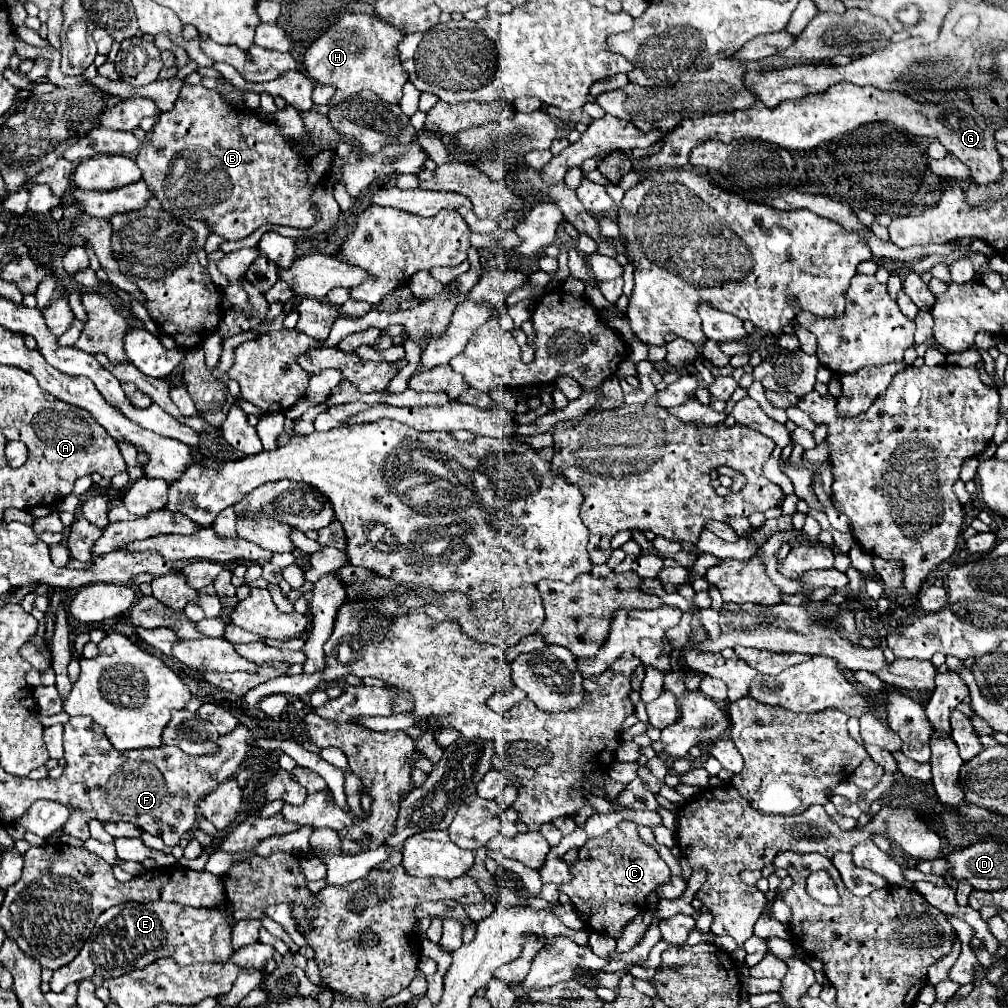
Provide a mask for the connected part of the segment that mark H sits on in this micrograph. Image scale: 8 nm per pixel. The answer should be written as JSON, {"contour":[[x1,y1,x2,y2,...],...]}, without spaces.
{"contour":[[341,12,335,22,305,50,303,64,307,76,319,84,335,86,335,94,329,100,331,108,361,90,375,92,383,102,399,104,401,88,407,82,407,72,403,70,397,54,397,44,403,36,405,34,401,34,401,30,387,26,387,22,379,22,371,14]]}

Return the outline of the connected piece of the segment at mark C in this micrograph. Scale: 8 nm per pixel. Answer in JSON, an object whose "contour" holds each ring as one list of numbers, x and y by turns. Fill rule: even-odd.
{"contour":[[627,820,599,838,589,838,581,848,579,862,575,862,569,872,573,876,571,882,561,884,559,890,569,896,587,930,603,932,615,940,619,940,623,928,631,924,635,916,649,910,645,902,647,896,671,876,669,866,657,850,639,838,637,824]]}

